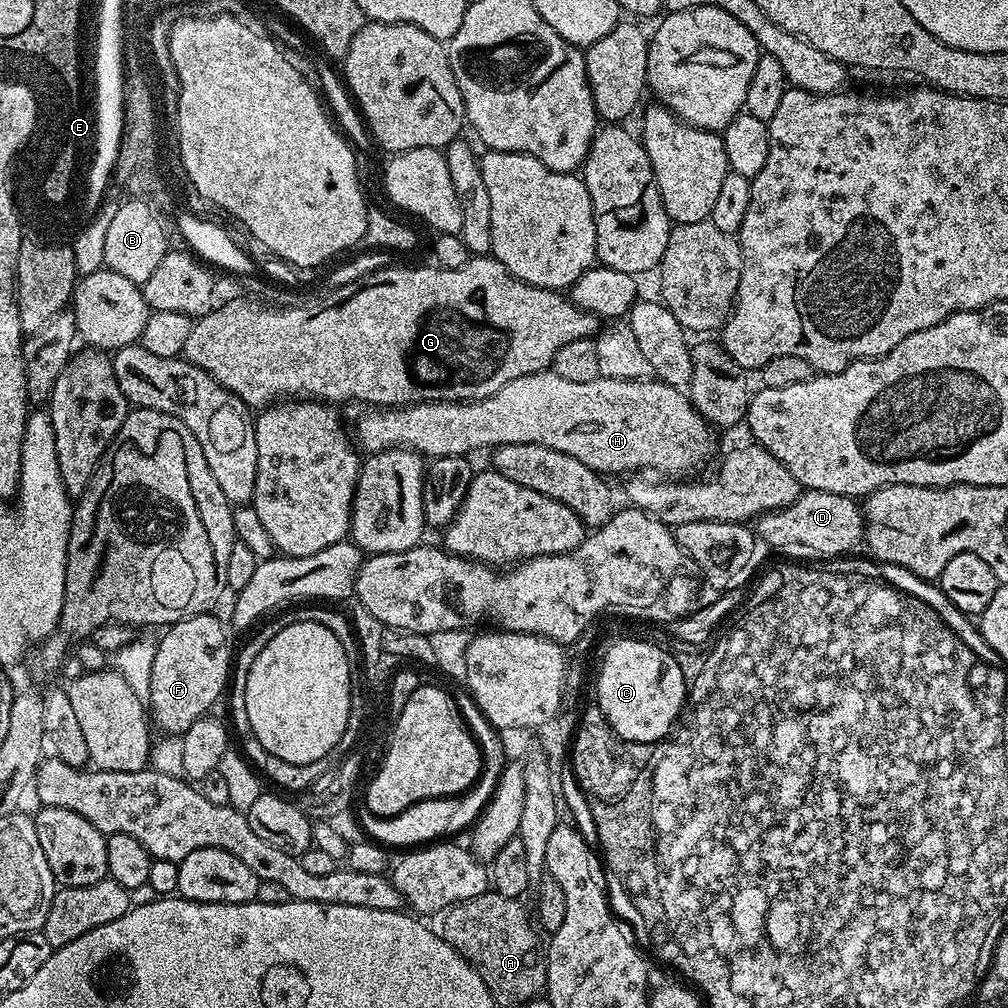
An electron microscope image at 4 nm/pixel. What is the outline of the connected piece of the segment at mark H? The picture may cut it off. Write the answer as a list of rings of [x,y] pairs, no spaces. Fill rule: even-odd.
[[[545,370],[514,378],[514,382],[506,382],[502,390],[490,394],[484,400],[425,402],[411,406],[388,406],[383,410],[369,412],[372,413],[357,422],[356,436],[354,432],[355,443],[364,454],[384,452],[388,448],[411,448],[425,457],[435,458],[468,456],[479,448],[491,449],[505,444],[537,444],[562,450],[562,454],[578,458],[578,462],[601,474],[640,474],[647,470],[664,478],[687,477],[712,456],[713,429],[702,418],[702,414],[698,414],[696,407],[681,389],[655,378],[623,380],[599,375],[590,382],[569,382],[567,378],[558,378],[556,372]]]

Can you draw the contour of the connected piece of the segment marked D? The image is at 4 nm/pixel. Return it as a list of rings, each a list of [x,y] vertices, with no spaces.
[[[826,490],[801,491],[793,504],[777,512],[755,517],[754,531],[776,552],[792,562],[827,562],[843,557],[864,540],[864,513],[851,496],[830,494]]]

